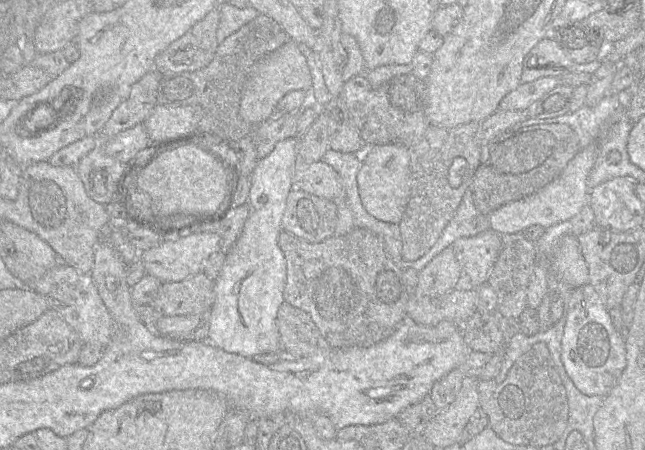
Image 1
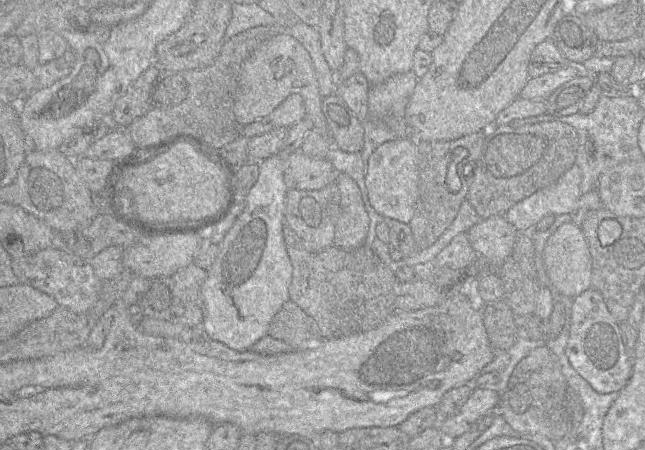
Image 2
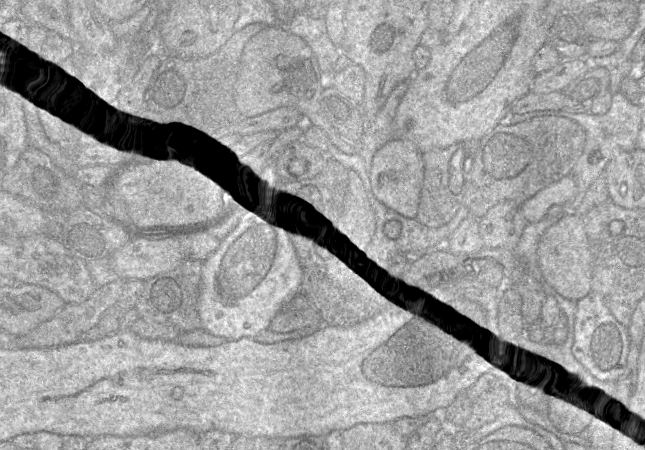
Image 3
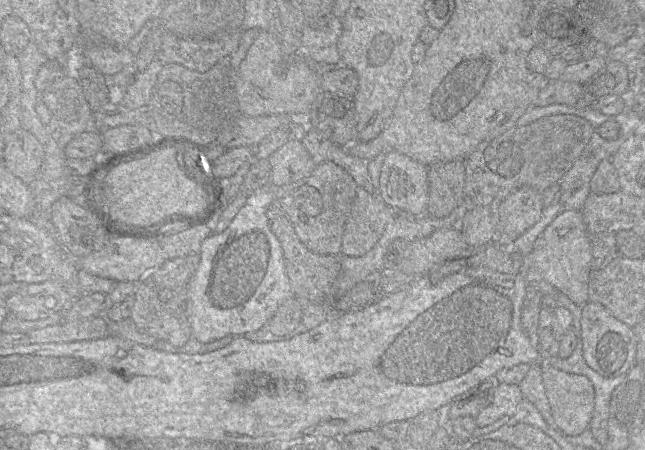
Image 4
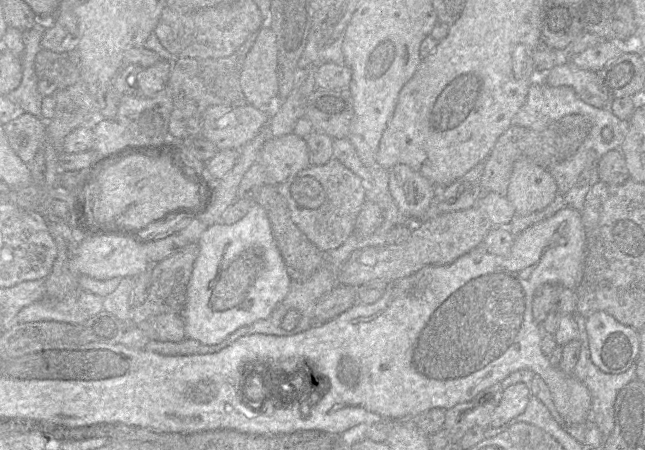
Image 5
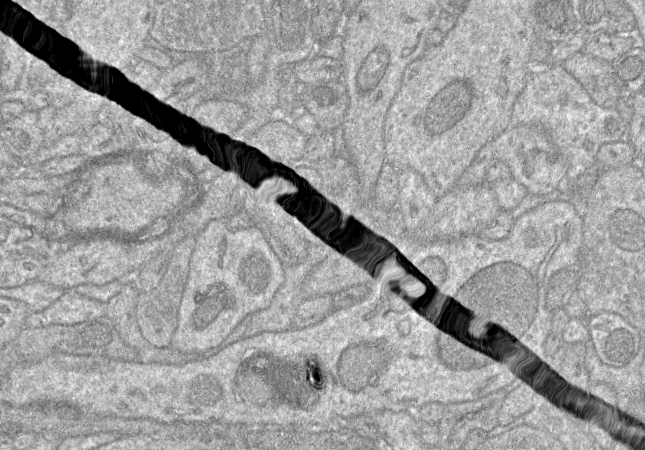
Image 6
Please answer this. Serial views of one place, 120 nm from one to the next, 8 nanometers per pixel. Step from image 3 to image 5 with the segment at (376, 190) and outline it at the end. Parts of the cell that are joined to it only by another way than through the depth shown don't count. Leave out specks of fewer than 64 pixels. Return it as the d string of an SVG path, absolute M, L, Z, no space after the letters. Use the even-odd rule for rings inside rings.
M405 164L389 169L388 188L399 211L407 218L422 218L437 191L426 177Z

